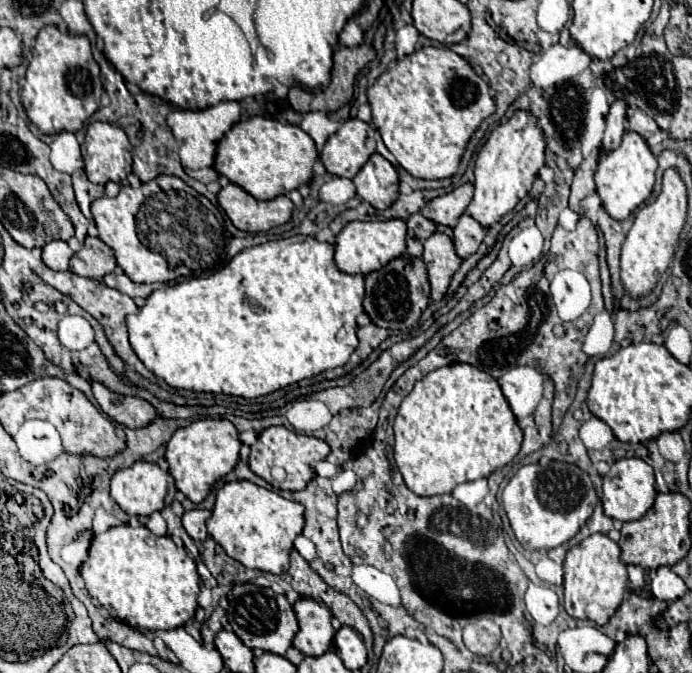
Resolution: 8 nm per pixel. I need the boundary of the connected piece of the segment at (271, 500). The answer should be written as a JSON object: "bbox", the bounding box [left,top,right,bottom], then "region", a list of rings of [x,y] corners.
{"bbox":[206,482,304,574],"region":[[[228,482],[216,494],[212,518],[206,522],[208,534],[238,560],[242,566],[270,574],[284,574],[290,564],[290,550],[294,538],[302,532],[304,510],[302,504],[292,502],[252,482]]]}

